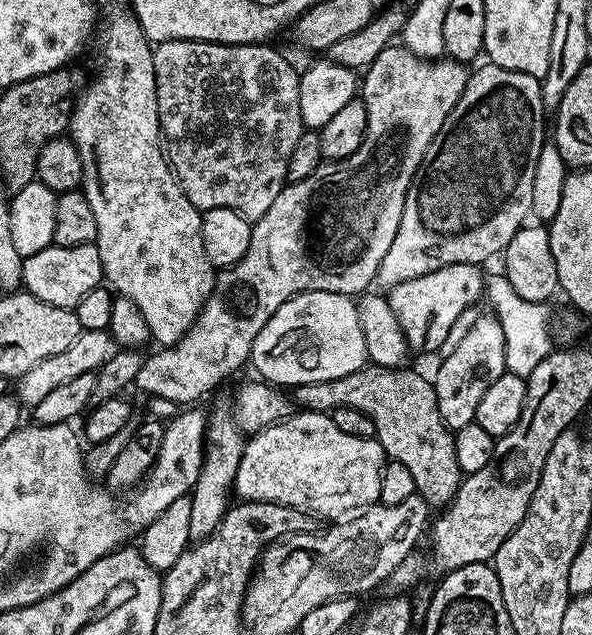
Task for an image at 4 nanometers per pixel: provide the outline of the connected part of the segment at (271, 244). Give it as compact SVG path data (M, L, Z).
M389 45L382 49L378 53L377 59L363 72L364 77L362 75L362 98L366 109L366 133L362 145L358 145L358 149L354 149L354 153L350 153L350 157L324 161L305 180L289 182L284 186L282 193L278 193L278 197L274 197L274 205L270 205L270 209L266 209L266 213L262 213L262 217L252 223L250 249L246 249L246 257L242 257L242 261L238 261L232 267L223 268L217 274L216 284L212 286L210 297L204 302L204 307L198 313L190 330L173 347L156 349L152 356L149 354L145 358L142 369L138 369L138 377L134 384L135 390L145 391L144 395L148 397L151 395L166 397L167 400L177 405L195 404L192 403L195 399L210 394L223 379L230 378L243 363L247 364L251 360L254 341L258 337L258 333L262 333L262 325L266 325L266 321L270 321L270 317L274 317L274 313L278 313L278 309L282 309L282 305L287 299L293 299L296 295L301 295L307 291L329 291L353 297L367 292L371 288L368 286L373 286L376 283L378 265L382 265L382 257L386 257L386 253L390 253L390 245L398 234L398 225L402 225L402 207L406 205L406 193L410 189L416 170L420 168L422 157L426 153L430 141L434 141L438 129L442 129L446 117L450 117L450 109L454 109L454 105L458 105L458 97L462 97L462 93L466 89L469 74L469 68L465 64L457 63L455 59L447 57L423 59L403 45Z

